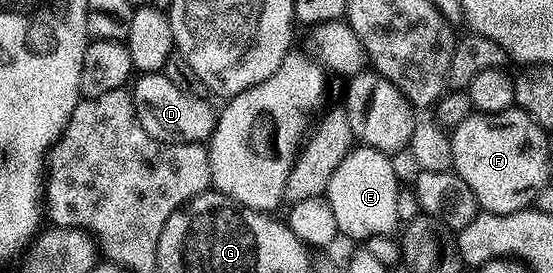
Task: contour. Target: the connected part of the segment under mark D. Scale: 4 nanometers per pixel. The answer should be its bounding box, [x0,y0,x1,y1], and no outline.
[132,72,216,144]

